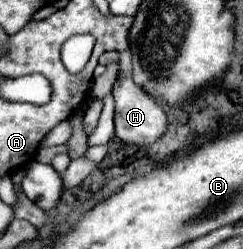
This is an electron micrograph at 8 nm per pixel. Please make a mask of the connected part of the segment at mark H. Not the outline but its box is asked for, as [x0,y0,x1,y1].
[113,75,167,147]

